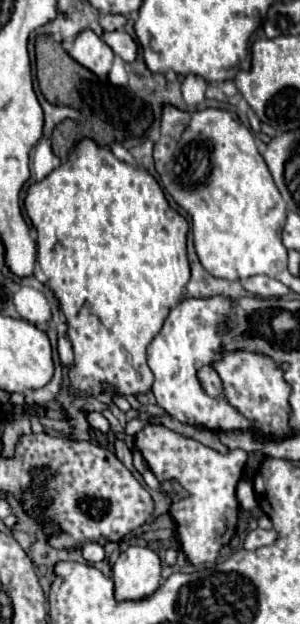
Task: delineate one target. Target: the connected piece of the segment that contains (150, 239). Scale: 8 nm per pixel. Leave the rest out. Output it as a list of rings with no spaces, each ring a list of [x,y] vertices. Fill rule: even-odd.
[[[81,140],[77,144],[77,158],[73,162],[69,160],[69,162],[61,164],[45,180],[33,184],[25,198],[25,208],[27,208],[27,216],[33,224],[33,228],[37,230],[39,266],[41,266],[43,274],[47,276],[47,286],[53,290],[53,294],[59,302],[59,308],[61,308],[61,312],[67,320],[67,326],[69,326],[67,338],[73,348],[73,366],[67,368],[67,374],[69,374],[71,390],[79,396],[99,396],[103,392],[103,386],[109,384],[109,386],[113,386],[113,390],[117,394],[123,394],[123,396],[129,396],[129,394],[137,396],[137,394],[149,392],[151,384],[153,384],[153,372],[147,364],[145,348],[159,334],[169,310],[181,302],[183,288],[189,282],[189,262],[187,262],[187,230],[189,230],[189,226],[187,226],[185,218],[181,218],[167,204],[161,186],[157,184],[157,180],[151,174],[147,174],[143,168],[133,168],[133,166],[117,160],[107,148],[97,146],[93,140]]]

